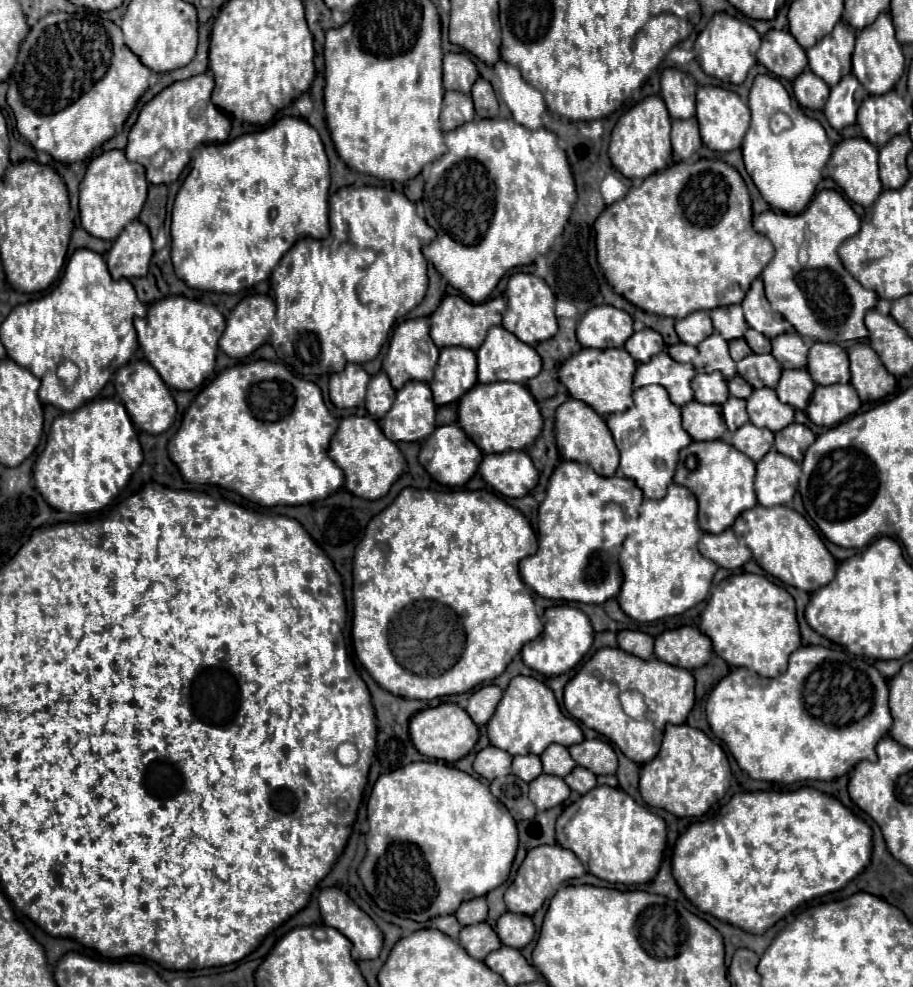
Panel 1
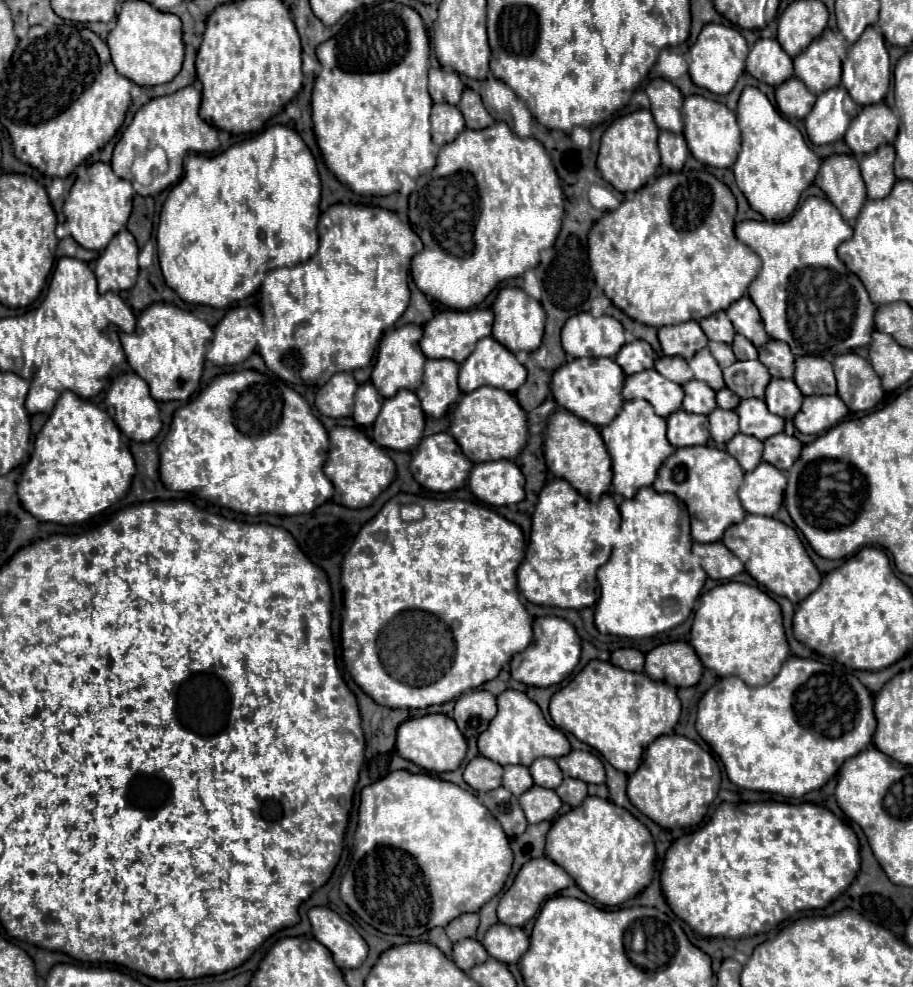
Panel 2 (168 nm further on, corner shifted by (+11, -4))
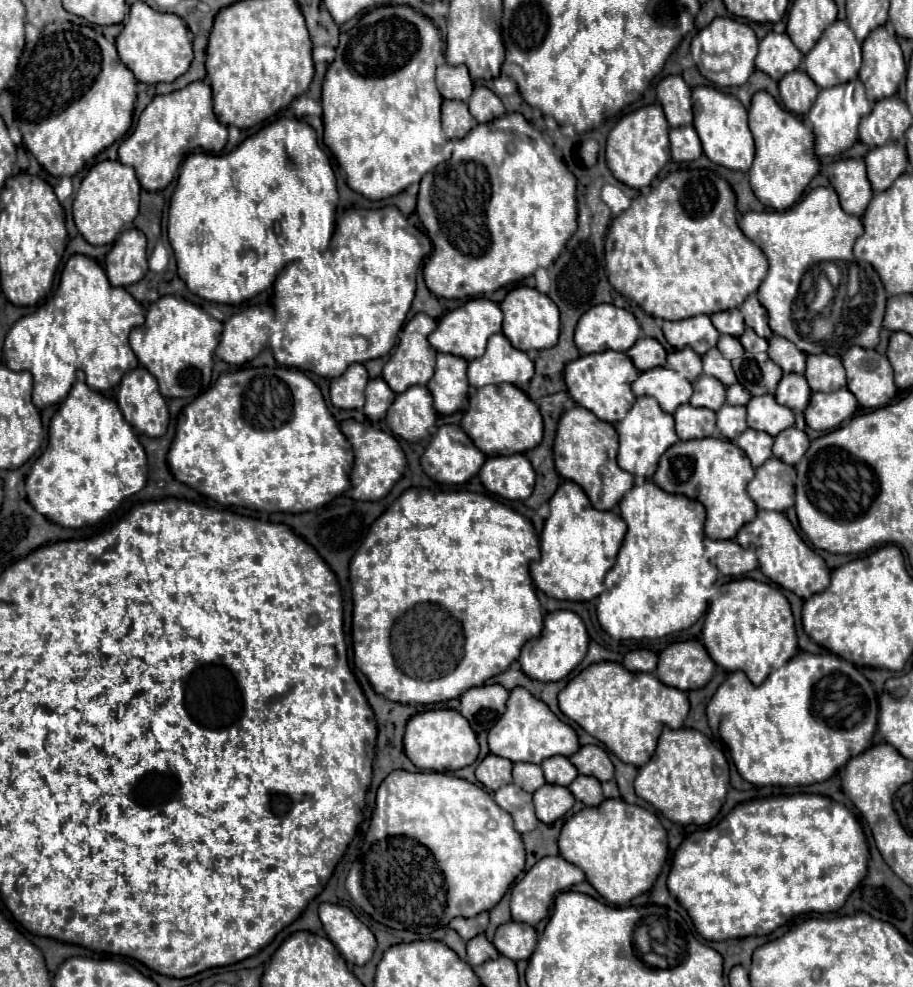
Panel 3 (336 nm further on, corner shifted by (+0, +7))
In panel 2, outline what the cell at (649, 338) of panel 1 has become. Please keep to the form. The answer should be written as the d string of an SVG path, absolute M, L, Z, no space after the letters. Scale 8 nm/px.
M634 340L632 344L626 344L620 348L620 352L616 354L616 362L620 364L620 368L630 376L642 370L650 370L654 368L654 350L648 342L644 340Z

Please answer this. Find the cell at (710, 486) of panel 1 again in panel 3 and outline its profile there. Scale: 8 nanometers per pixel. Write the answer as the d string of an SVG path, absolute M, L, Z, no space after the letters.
M691 439L677 441L667 453L663 453L659 467L653 475L655 485L667 493L679 493L691 499L697 499L707 509L705 535L709 539L733 539L737 531L753 521L757 507L747 495L747 483L753 479L753 465L747 461L743 449L727 439Z

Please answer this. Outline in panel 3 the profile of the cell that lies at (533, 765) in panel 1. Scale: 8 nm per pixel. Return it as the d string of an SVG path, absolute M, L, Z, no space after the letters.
M515 763L513 765L513 783L525 789L527 793L533 793L541 785L545 785L545 777L539 765L535 763Z

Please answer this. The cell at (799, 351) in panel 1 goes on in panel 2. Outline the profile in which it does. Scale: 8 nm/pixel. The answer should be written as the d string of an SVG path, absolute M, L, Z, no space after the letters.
M768 340L758 348L760 362L770 370L772 378L792 378L794 376L794 356L784 342Z

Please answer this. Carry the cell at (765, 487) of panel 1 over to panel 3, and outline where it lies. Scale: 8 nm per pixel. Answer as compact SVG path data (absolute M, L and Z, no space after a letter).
M777 457L767 459L759 469L755 469L747 493L759 509L787 511L795 501L795 467Z

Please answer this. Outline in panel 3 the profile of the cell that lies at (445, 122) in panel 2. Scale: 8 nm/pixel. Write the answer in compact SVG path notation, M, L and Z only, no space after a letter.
M445 99L441 105L441 121L443 121L443 131L449 139L465 137L475 127L475 119L471 117L465 101Z

